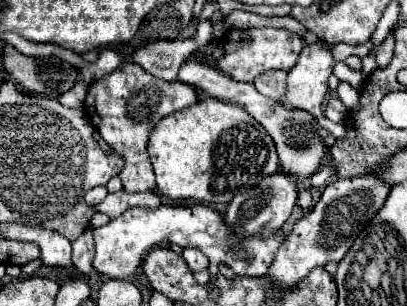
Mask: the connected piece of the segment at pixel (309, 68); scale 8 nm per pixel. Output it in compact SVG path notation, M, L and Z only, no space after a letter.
M324 43L304 45L296 67L290 69L290 73L288 73L288 93L282 99L282 105L310 111L324 129L327 129L336 139L343 139L346 134L345 126L334 123L322 115L322 101L328 93L328 77L332 75L332 69L334 69L334 59L330 55L330 47L326 47Z

